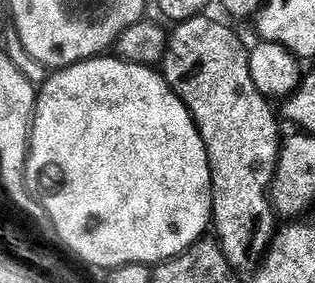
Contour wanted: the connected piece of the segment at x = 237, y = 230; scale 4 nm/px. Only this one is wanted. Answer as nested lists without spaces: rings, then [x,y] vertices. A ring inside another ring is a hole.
[[[197,16],[179,22],[169,31],[166,51],[160,63],[160,73],[174,91],[178,99],[189,108],[192,120],[204,140],[208,152],[208,164],[212,172],[212,192],[214,193],[214,216],[212,230],[221,246],[224,256],[231,266],[241,267],[246,254],[246,237],[254,230],[261,214],[271,213],[272,203],[268,197],[268,187],[274,181],[274,169],[278,163],[280,133],[276,110],[268,99],[252,84],[252,72],[248,68],[249,49],[230,31],[224,23],[212,23]]]

